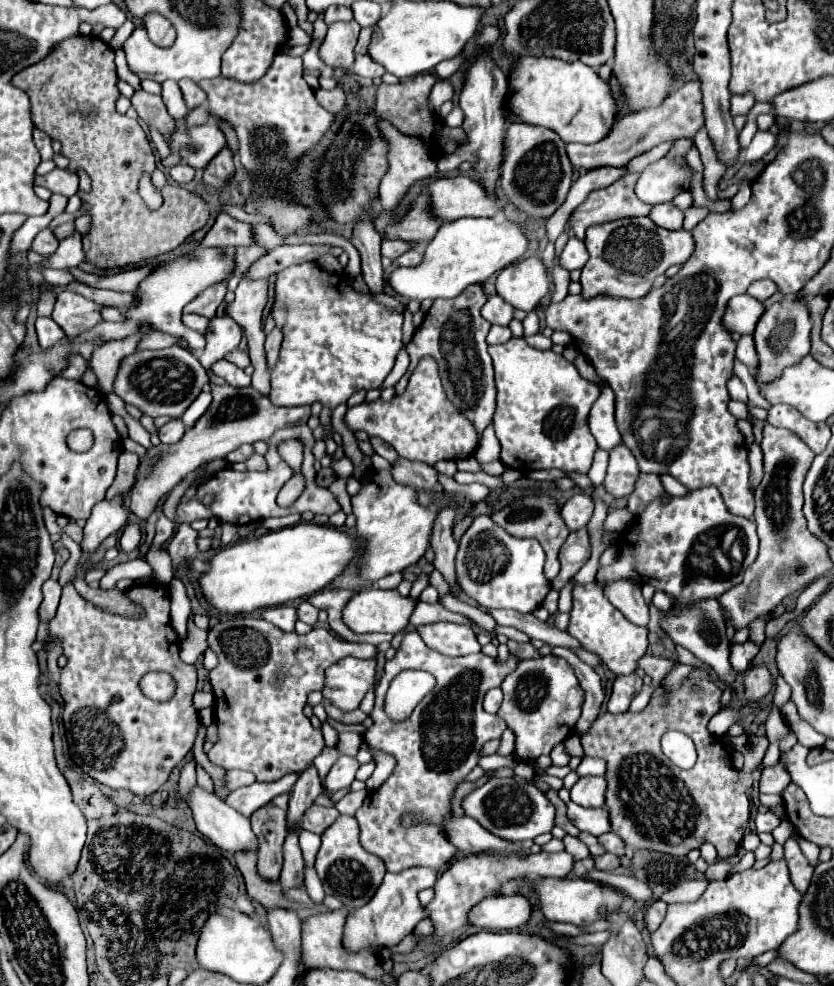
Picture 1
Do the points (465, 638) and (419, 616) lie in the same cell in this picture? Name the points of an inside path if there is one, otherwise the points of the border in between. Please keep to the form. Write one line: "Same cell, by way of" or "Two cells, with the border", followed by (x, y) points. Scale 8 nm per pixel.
Two cells, with the border (416, 627), (423, 626), (424, 624), (431, 624), (441, 621), (453, 622), (471, 627)

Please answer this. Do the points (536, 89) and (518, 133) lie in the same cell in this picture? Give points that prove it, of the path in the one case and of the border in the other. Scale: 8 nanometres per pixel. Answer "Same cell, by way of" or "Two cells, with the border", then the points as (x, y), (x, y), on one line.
Two cells, with the border (508, 122), (518, 123), (519, 121), (525, 121), (525, 123), (554, 129), (554, 132), (557, 132), (558, 136), (561, 136), (562, 140), (567, 143)

